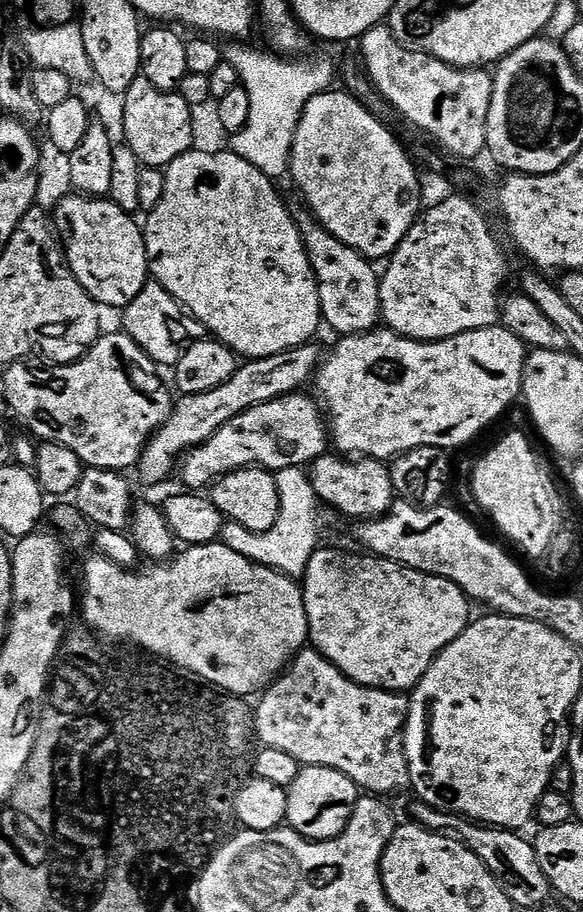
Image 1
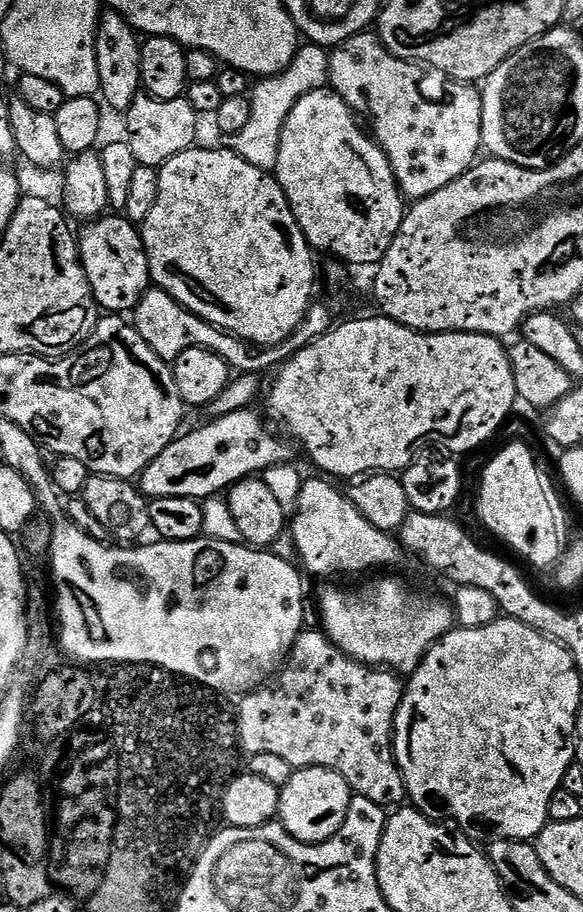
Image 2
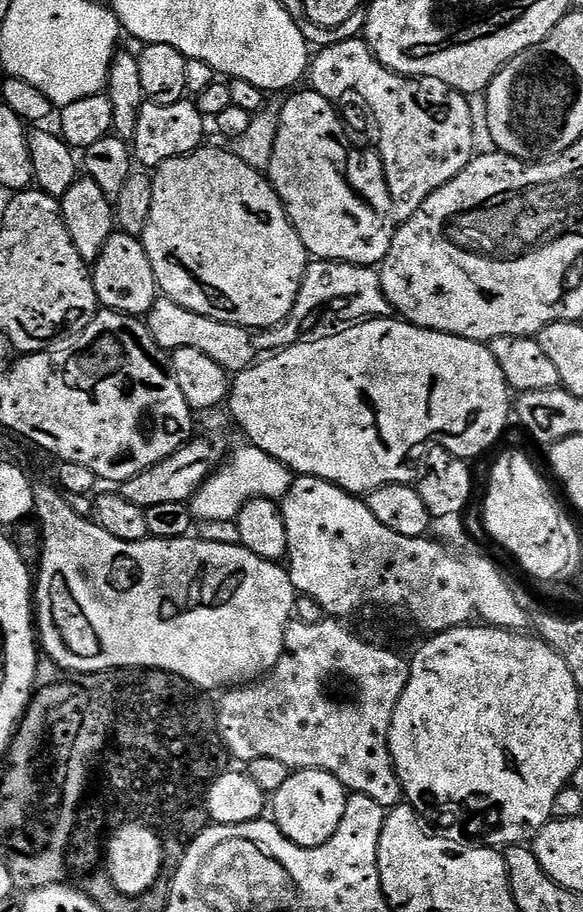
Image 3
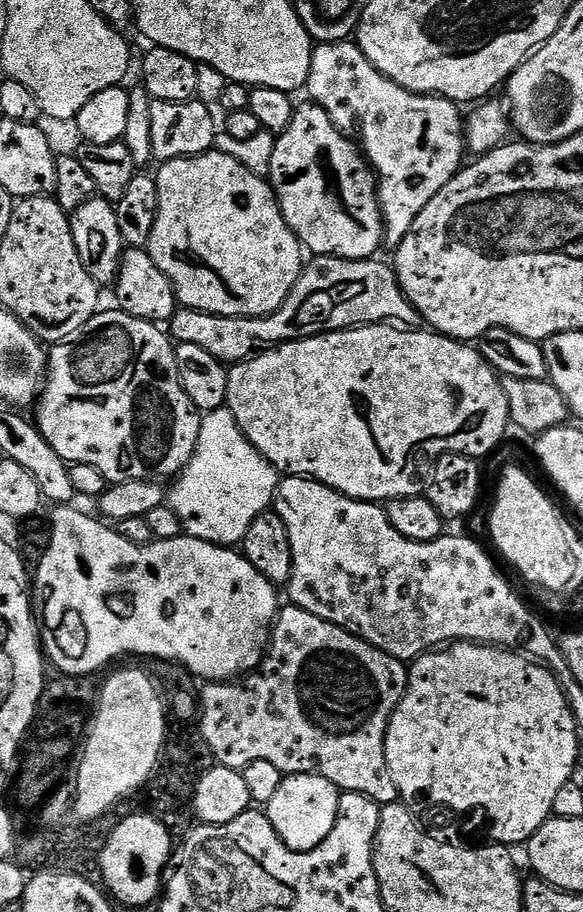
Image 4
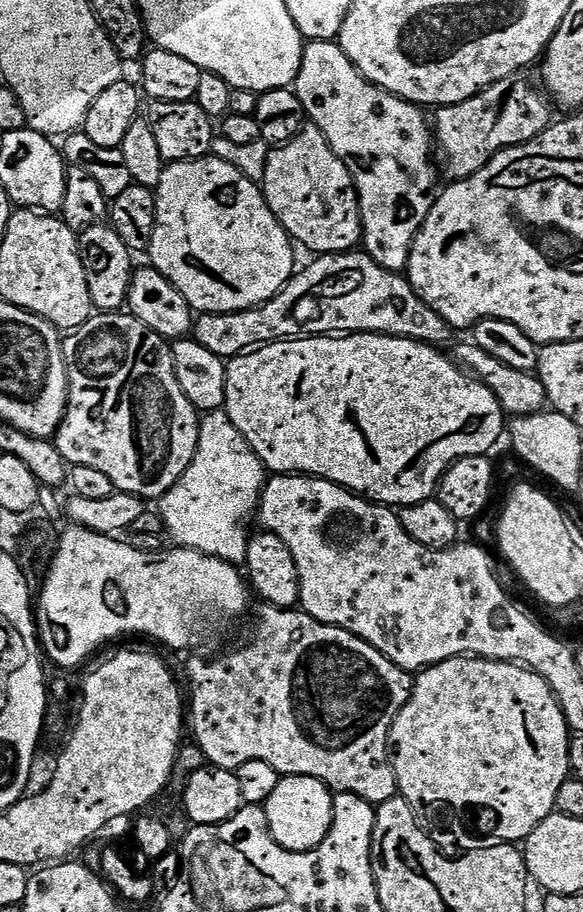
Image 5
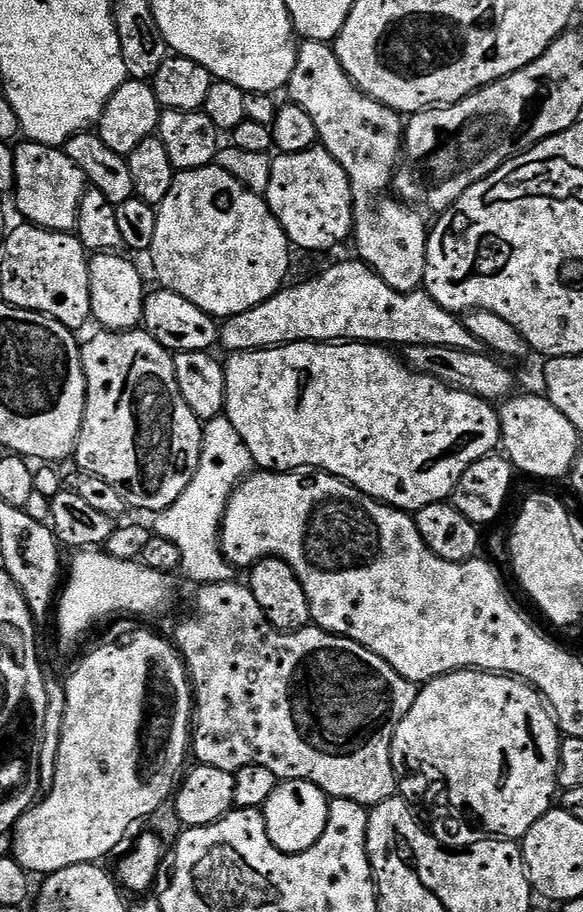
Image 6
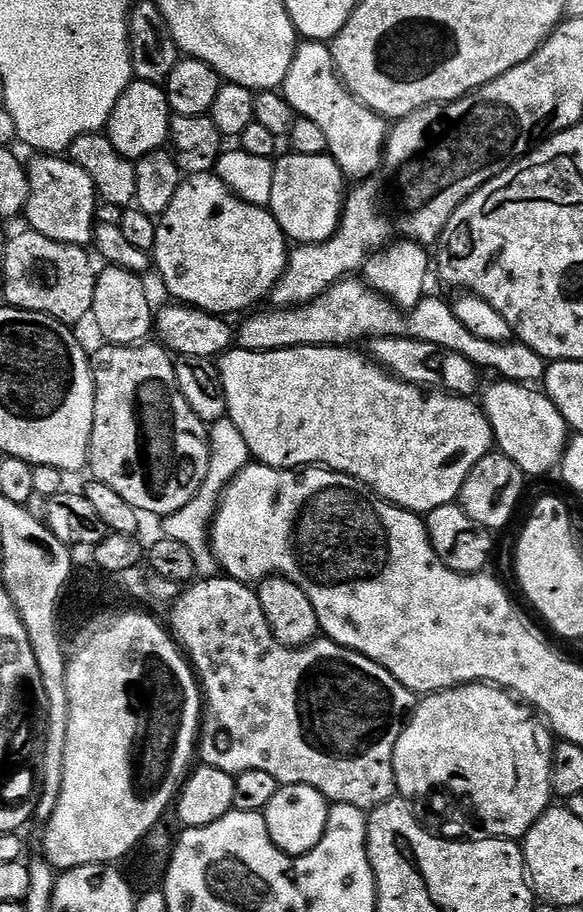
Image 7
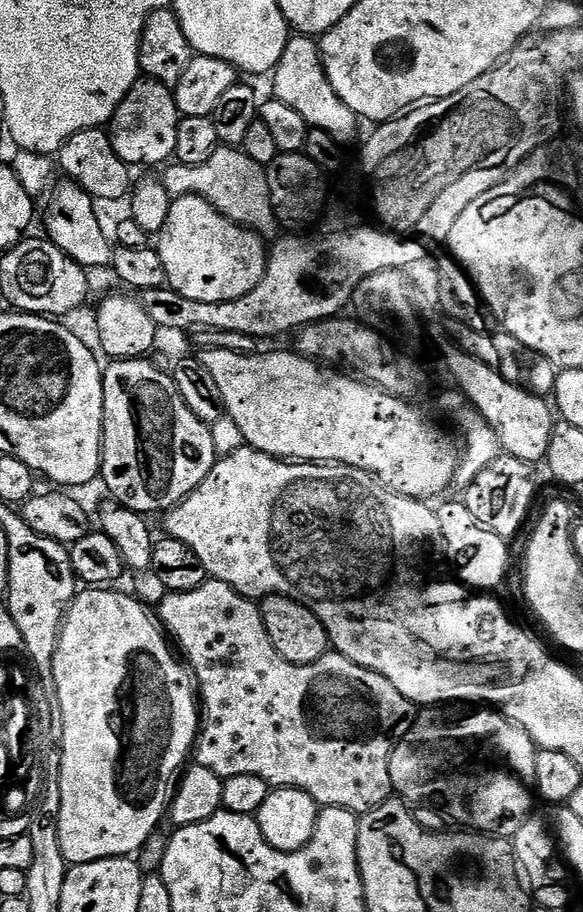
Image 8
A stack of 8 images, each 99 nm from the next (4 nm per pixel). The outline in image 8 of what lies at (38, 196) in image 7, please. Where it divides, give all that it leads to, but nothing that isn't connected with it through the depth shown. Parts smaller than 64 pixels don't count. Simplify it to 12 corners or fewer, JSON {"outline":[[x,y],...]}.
{"outline":[[51,185],[47,239],[86,270],[107,269],[114,244],[89,192]]}

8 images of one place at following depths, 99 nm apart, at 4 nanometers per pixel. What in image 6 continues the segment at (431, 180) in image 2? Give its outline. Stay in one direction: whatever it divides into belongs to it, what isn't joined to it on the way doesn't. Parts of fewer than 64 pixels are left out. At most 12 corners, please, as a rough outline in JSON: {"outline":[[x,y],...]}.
{"outline":[[299,45],[287,82],[352,183],[355,255],[417,291],[429,225],[380,200],[402,159],[401,113],[366,95],[335,47]]}

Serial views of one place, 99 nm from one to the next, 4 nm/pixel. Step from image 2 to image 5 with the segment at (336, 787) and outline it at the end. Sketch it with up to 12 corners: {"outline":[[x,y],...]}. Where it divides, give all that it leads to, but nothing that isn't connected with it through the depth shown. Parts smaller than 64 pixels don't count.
{"outline":[[285,776],[264,803],[268,833],[308,852],[332,825],[334,793]]}

